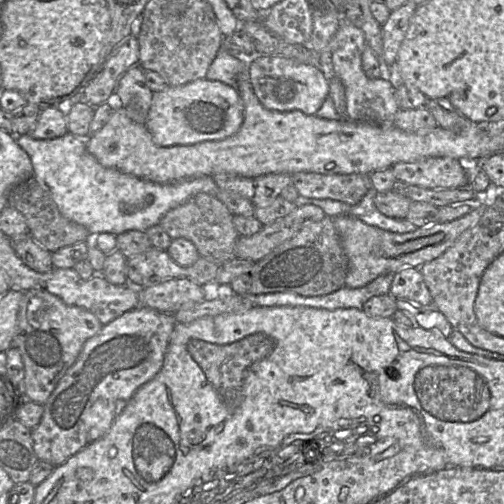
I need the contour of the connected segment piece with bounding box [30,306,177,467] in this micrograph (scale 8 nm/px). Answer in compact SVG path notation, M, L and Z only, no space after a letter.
M138 306L103 326L98 334L88 339L74 364L43 404L44 412L39 424L30 429L37 458L49 462L54 467L59 466L107 433L135 392L154 378L162 368L170 336L176 324L173 314Z

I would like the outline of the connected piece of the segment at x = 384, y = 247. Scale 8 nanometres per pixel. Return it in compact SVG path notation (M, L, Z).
M476 200L472 210L458 219L420 227L413 232L403 234L365 224L350 214L332 218L348 258L345 286L349 288L363 287L380 275L395 274L404 267L420 268L423 264L438 258L454 244L465 230L477 224L485 208L486 201Z

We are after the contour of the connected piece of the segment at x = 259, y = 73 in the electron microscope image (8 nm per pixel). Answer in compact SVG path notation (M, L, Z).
M255 55L248 63L248 77L258 100L268 110L300 110L315 115L329 96L329 80L323 71L292 58Z

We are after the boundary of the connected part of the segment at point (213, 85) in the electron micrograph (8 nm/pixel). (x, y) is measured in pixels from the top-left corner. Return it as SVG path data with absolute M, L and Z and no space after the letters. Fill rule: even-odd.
M197 79L180 86L154 92L144 126L157 146L190 145L232 136L244 120L244 105L236 89L219 81Z

